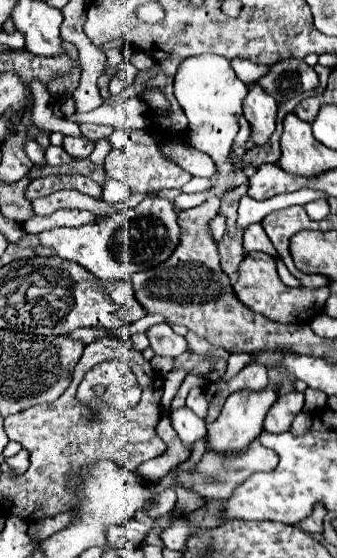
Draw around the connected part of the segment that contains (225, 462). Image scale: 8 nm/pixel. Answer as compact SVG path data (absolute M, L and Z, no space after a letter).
M255 440L249 446L249 450L245 454L241 454L241 456L219 456L219 454L213 454L213 452L205 452L203 460L197 464L197 468L195 468L193 474L187 474L183 470L179 470L179 478L177 480L173 480L173 476L165 476L161 480L161 484L155 488L155 492L161 492L161 490L165 490L169 486L175 486L175 484L183 484L183 486L193 488L197 494L207 496L207 498L229 498L231 492L243 480L247 480L255 472L273 472L275 470L275 464L277 464L277 454L273 450L261 446L259 440Z

